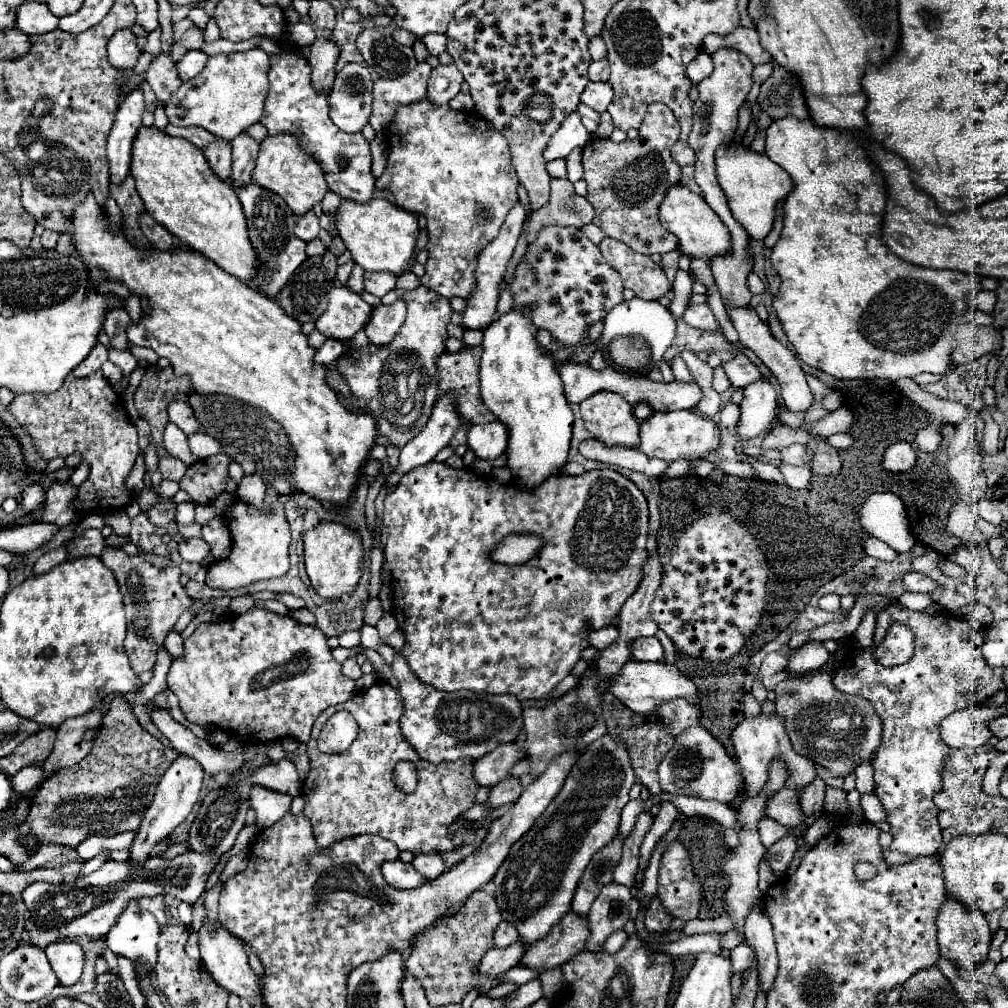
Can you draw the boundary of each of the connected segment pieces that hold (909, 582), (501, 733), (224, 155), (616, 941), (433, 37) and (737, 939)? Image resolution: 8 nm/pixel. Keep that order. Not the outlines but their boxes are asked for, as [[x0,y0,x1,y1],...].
[[904,572,938,594],[392,656,524,764],[204,138,232,180],[604,930,628,952],[420,34,446,56],[721,930,744,950]]

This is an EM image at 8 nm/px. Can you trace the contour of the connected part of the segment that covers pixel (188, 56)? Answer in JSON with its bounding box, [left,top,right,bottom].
[176,50,208,82]

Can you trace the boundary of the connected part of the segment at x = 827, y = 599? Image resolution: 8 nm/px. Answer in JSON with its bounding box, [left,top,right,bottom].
[820,594,840,612]

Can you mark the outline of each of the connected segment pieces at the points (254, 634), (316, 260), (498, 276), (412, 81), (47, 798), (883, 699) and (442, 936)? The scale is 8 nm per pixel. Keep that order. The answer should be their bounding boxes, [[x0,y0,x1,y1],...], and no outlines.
[[168,606,356,744],[280,250,336,324],[462,202,526,330],[370,62,432,132],[20,694,178,848],[834,606,1004,866],[408,890,502,1006]]

